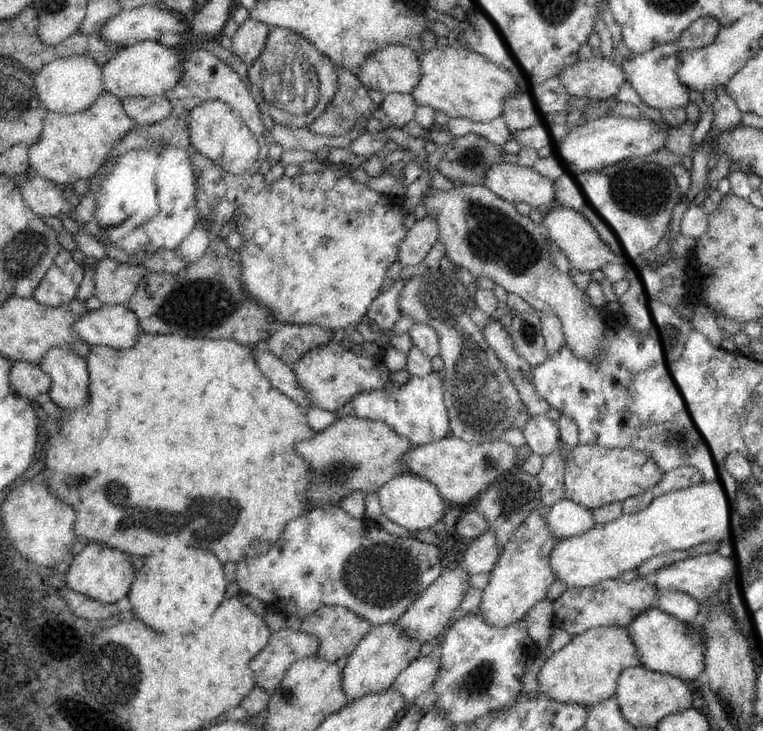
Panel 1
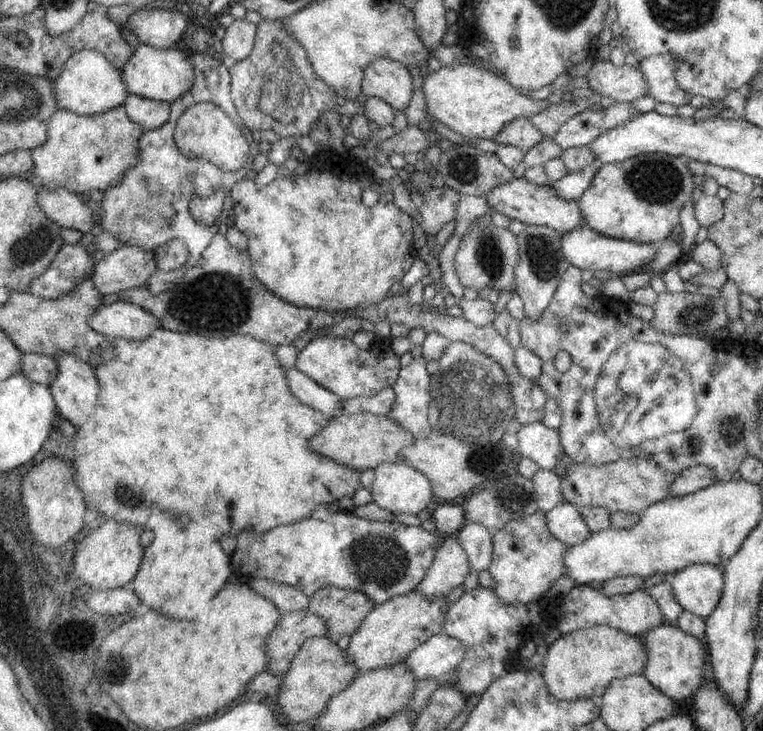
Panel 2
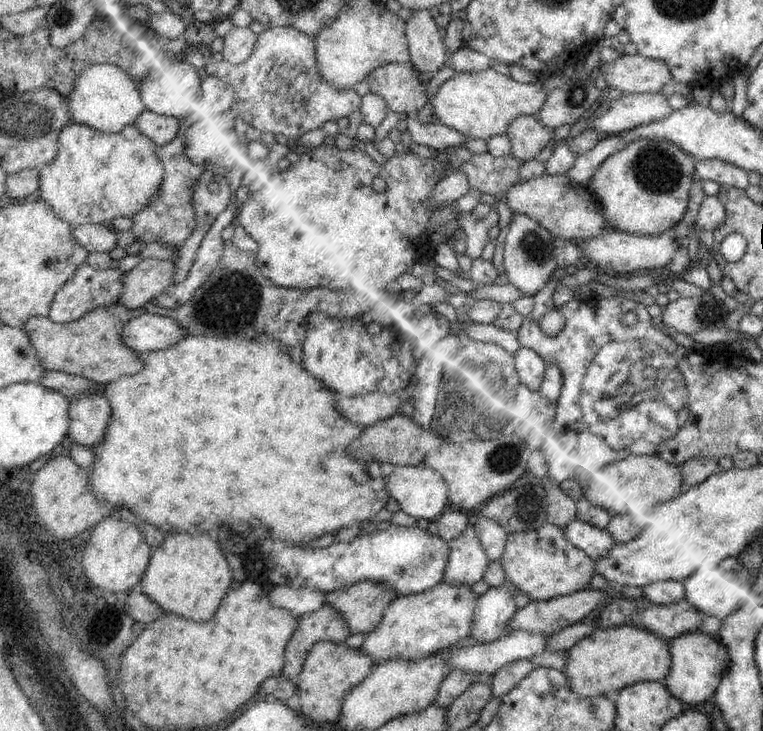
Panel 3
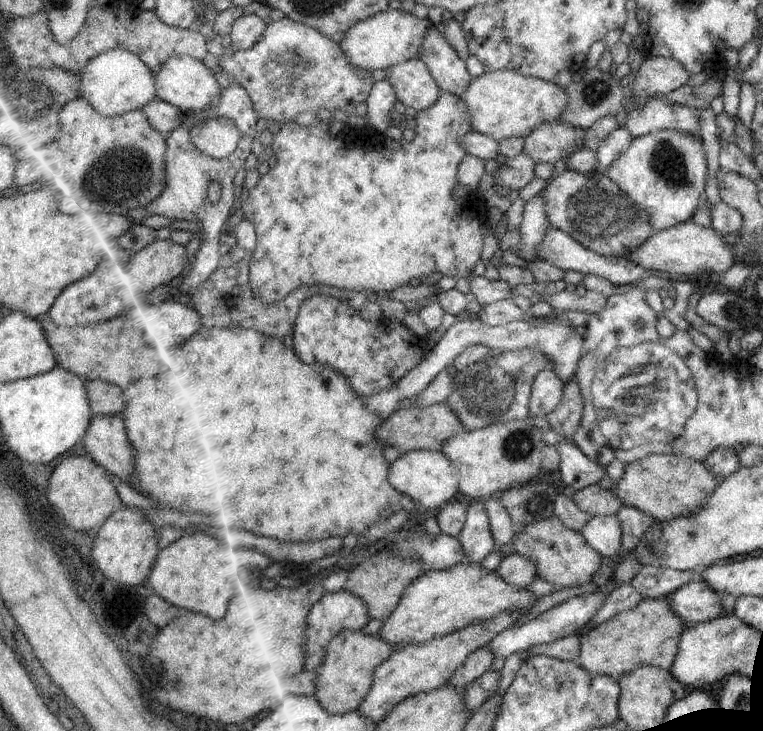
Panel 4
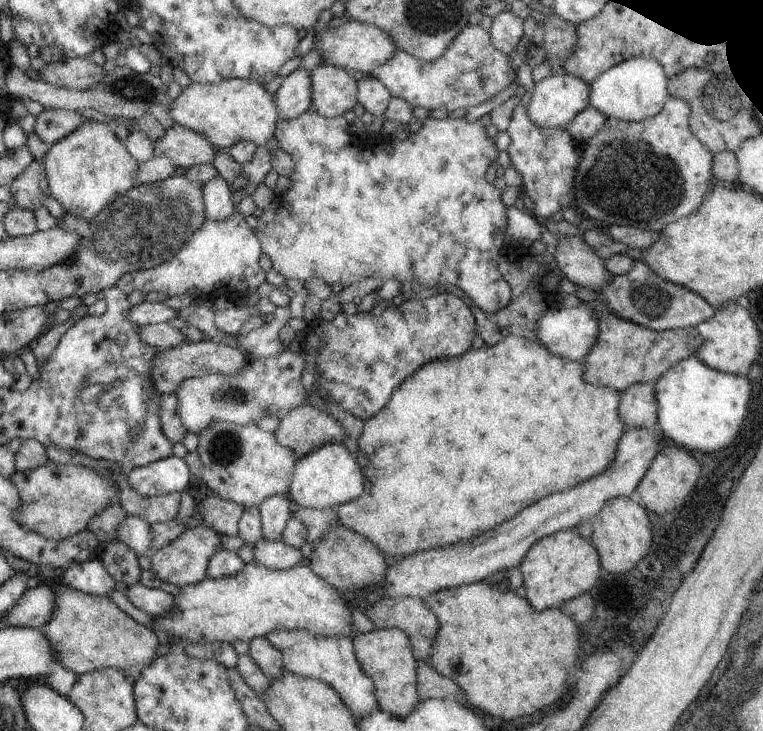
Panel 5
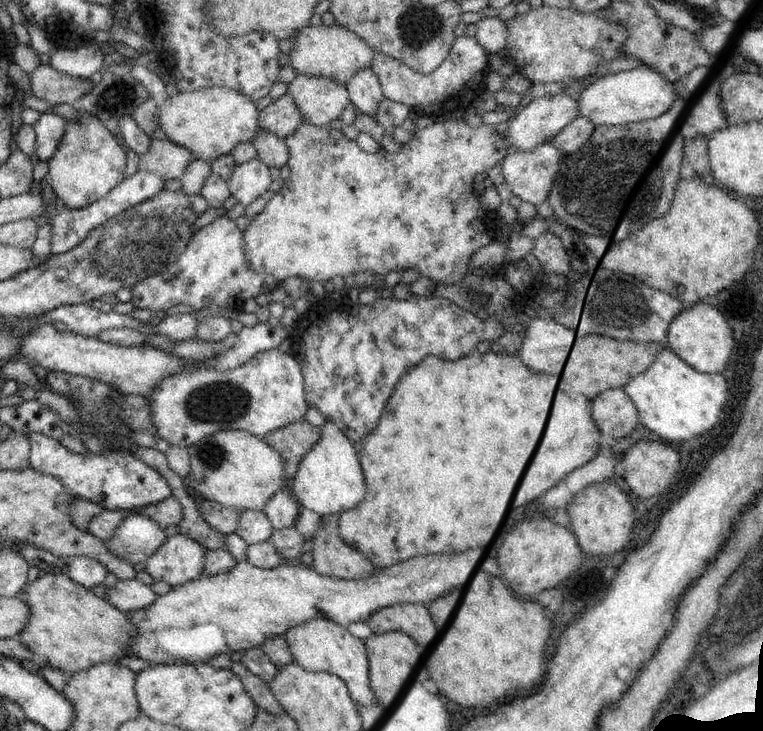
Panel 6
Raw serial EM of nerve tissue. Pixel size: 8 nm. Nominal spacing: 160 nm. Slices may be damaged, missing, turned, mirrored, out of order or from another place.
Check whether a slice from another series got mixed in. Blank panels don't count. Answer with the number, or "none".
none

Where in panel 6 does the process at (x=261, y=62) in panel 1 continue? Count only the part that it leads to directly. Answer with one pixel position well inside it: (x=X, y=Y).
(x=449, y=89)

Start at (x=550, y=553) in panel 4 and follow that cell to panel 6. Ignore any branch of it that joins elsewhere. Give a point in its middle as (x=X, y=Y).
(x=179, y=561)

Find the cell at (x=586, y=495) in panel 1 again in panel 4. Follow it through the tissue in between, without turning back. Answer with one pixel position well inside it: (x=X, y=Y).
(x=664, y=486)

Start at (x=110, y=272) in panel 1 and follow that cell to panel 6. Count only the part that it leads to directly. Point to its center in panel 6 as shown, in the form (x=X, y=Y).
(x=551, y=256)

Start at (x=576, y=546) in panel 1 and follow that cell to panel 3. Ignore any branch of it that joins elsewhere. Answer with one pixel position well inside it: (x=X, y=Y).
(x=717, y=520)

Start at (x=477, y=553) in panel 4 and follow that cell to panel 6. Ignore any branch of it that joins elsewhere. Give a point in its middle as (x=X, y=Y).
(x=282, y=510)

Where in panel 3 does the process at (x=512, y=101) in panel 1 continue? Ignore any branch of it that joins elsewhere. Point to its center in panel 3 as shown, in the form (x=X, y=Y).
(x=528, y=138)

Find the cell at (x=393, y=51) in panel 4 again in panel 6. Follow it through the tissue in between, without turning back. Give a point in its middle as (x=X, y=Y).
(x=334, y=52)

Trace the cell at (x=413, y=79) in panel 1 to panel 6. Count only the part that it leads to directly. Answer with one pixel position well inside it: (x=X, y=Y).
(x=320, y=100)

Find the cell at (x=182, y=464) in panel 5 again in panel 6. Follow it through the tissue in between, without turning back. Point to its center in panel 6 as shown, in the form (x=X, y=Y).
(x=118, y=481)

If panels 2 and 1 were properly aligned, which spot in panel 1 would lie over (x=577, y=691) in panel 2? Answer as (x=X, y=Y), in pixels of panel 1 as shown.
(x=589, y=687)

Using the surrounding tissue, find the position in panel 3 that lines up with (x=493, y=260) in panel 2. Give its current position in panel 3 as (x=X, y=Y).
(x=488, y=256)

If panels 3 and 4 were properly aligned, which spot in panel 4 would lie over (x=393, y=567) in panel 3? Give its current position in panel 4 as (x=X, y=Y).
(x=388, y=561)

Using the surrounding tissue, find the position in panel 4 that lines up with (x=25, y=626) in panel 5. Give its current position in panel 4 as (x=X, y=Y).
(x=735, y=622)

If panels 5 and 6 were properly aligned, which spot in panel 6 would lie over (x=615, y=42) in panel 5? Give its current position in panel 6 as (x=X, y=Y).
(x=624, y=44)

